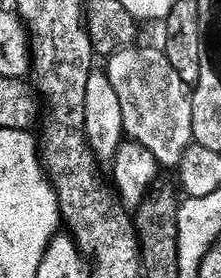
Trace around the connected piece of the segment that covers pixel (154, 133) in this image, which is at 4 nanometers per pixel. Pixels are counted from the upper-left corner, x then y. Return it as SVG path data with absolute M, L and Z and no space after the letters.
M125 46L105 59L104 72L120 100L122 133L140 143L155 157L159 167L177 167L192 144L191 87L168 64L165 49L154 46Z

